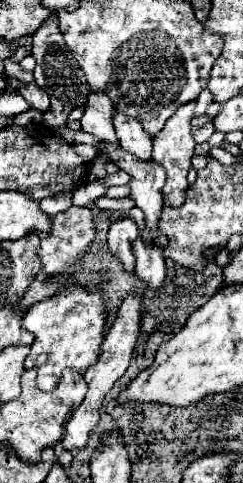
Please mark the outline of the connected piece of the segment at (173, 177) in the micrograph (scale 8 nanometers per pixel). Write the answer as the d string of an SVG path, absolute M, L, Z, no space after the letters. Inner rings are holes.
M195 101L185 103L183 107L179 107L179 111L171 119L167 119L165 127L153 139L153 159L159 165L163 165L163 169L167 171L167 183L163 187L163 197L165 197L167 207L179 207L179 203L183 203L185 193L189 189L187 173L191 169L191 157L193 157L193 151L195 151L195 141L193 141L193 135L191 135L193 115L195 115Z

